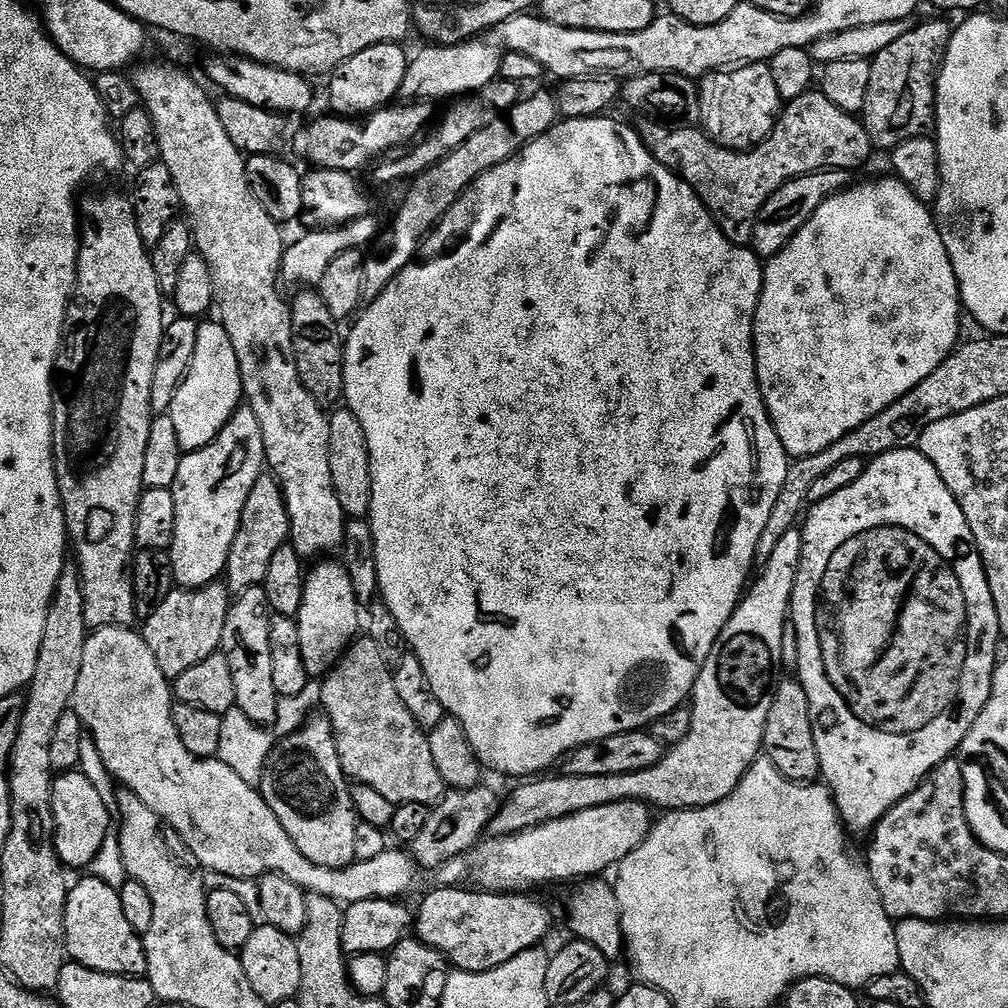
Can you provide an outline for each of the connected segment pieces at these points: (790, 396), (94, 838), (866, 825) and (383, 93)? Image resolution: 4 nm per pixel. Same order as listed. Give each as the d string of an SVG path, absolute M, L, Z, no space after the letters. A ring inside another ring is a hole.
M888 174L885 180L853 183L822 202L822 206L814 210L810 222L806 222L806 226L802 226L802 230L798 230L798 234L794 234L794 238L790 238L790 242L786 242L786 246L764 264L764 285L752 327L758 386L778 434L778 442L782 442L789 457L822 454L822 450L834 446L838 438L846 438L846 434L858 430L862 422L870 422L870 418L894 406L894 402L910 394L910 390L914 390L918 382L926 382L926 378L930 378L930 374L934 374L934 370L938 370L938 366L942 366L942 362L946 362L961 343L960 316L962 317L960 283L954 274L946 242L942 242L933 209L922 203L910 190L910 186L896 179L895 175Z
M79 770L61 772L52 782L52 837L60 863L65 869L87 869L102 850L102 842L110 834L110 806L102 802L94 782Z
M916 448L890 450L881 456L871 457L865 463L864 473L858 482L846 486L846 490L838 490L838 494L830 494L830 498L807 509L802 520L802 531L802 562L798 566L798 578L792 591L790 613L794 634L798 634L798 662L794 676L800 681L802 690L806 690L806 699L810 702L810 726L814 726L814 746L818 746L823 783L832 793L832 801L840 812L845 829L849 833L868 834L894 805L902 802L902 798L914 791L938 765L959 753L966 734L970 734L974 722L978 722L978 714L986 710L986 702L990 702L992 697L998 663L994 646L998 646L1002 638L998 606L994 606L994 594L990 594L984 563L974 542L970 522L966 522L966 514L962 514L962 506L958 506L946 482L942 482L942 474L934 470L934 462L927 460ZM955 700L956 712L944 712Z
M399 43L370 46L362 54L354 54L354 58L346 58L346 62L339 64L327 81L328 104L332 107L329 109L337 116L359 118L389 107L399 97L410 59L409 53L400 48L403 47Z

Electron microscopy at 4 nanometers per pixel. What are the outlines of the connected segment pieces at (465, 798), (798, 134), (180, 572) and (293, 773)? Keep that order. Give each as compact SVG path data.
M487 786L445 791L444 797L429 811L426 827L411 842L412 859L421 869L435 870L450 862L450 858L469 855L485 839L484 832L486 836L501 803L501 797L496 797L495 790Z
M813 90L802 94L802 98L794 98L783 105L772 132L755 148L737 150L724 148L717 144L707 132L699 127L686 128L673 127L671 123L659 120L641 119L638 124L640 137L644 139L644 145L654 154L662 166L666 166L671 172L676 173L681 180L685 180L698 194L698 198L712 212L716 225L730 238L730 242L741 246L752 243L754 234L754 222L762 210L762 206L786 182L790 182L799 176L805 176L811 172L826 172L829 168L842 168L845 170L857 170L874 155L872 140L866 134L863 119L857 118L846 110L838 110L830 98L826 98L823 92Z
M247 406L236 411L212 443L184 455L178 466L178 478L174 478L171 488L174 494L174 538L170 555L172 578L177 589L204 588L223 577L224 567L230 558L230 546L234 546L234 534L238 534L238 526L242 522L242 506L246 506L246 498L250 498L250 490L254 490L254 482L258 482L265 468L262 426L258 426L254 410Z
M313 715L300 729L285 736L273 746L272 753L264 764L264 776L260 779L258 787L274 818L282 822L282 830L290 834L294 846L298 846L298 850L302 850L302 854L310 858L310 862L338 869L345 868L356 860L354 830L358 817L352 805L352 789L340 765L338 750L332 737L332 727L323 715Z

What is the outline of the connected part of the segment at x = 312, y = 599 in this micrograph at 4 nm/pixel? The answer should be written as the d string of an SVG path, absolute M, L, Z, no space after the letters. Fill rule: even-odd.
M324 558L311 565L304 578L304 593L300 613L294 617L298 626L298 638L302 638L302 662L306 662L306 674L310 678L323 678L344 655L349 644L357 639L362 628L362 605L354 598L354 586L350 586L350 574L343 563Z

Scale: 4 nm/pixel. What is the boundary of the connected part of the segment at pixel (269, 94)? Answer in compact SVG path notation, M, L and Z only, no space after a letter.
M212 54L209 57L204 64L204 72L221 88L221 93L238 98L242 102L250 102L250 106L281 114L304 112L312 104L312 88L308 85L311 83L307 76L281 68L271 68L269 64L259 64L246 59L245 56Z

